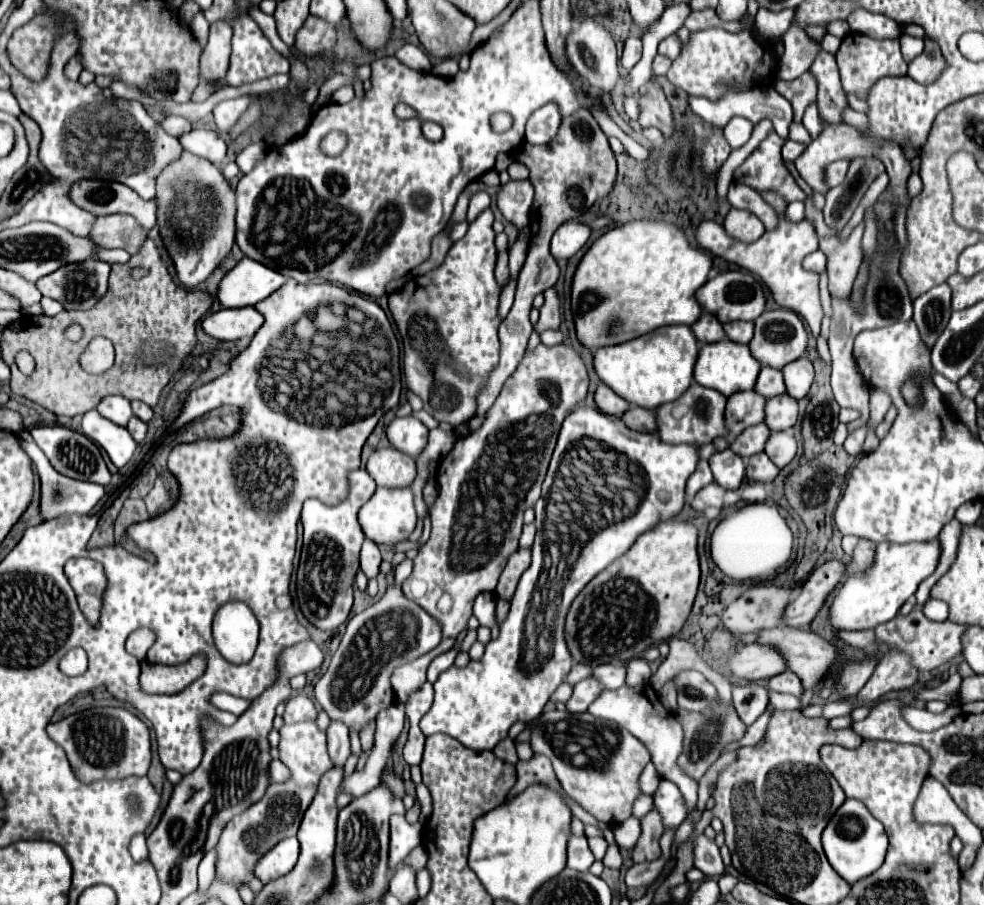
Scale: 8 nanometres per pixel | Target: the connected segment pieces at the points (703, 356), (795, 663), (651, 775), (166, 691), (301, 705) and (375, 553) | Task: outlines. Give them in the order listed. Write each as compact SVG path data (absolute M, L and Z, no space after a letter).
M724 339L722 343L704 345L700 349L700 355L694 367L694 379L704 387L720 391L724 397L730 397L732 393L738 393L738 391L752 389L756 385L758 373L760 373L760 363L752 357L748 345L738 345L730 339Z
M786 627L766 629L758 633L756 643L772 645L784 657L786 667L800 677L804 689L812 689L826 675L826 671L836 663L836 647L808 629L786 629Z
M648 763L648 765L646 765L646 769L642 771L640 779L638 779L640 791L642 791L644 795L652 795L652 793L656 791L658 783L660 783L660 777L658 777L658 773L656 773L654 765L652 765L652 763Z
M202 655L192 657L188 663L176 667L152 665L144 660L141 662L140 685L144 685L144 691L152 695L174 695L202 675L204 665L206 659Z
M296 693L288 699L286 703L286 713L284 713L284 721L286 723L298 723L298 721L310 721L316 719L316 711L314 711L314 703L310 697L306 697L304 693Z
M366 539L362 545L362 553L360 553L360 569L366 573L368 579L378 575L378 567L380 567L380 549L374 541Z

